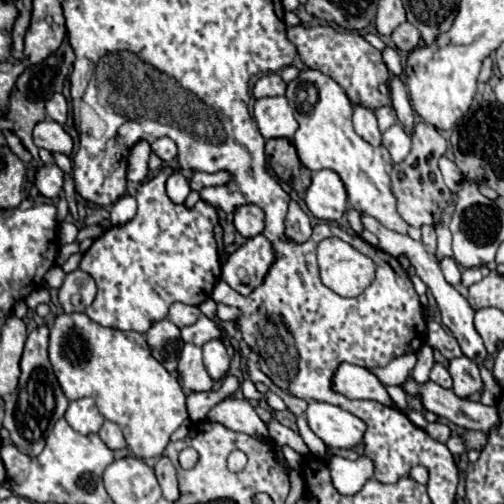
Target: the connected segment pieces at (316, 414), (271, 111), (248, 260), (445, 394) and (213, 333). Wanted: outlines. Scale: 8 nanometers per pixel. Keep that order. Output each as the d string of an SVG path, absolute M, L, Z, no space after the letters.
M310 401L306 407L306 419L308 427L328 447L350 449L358 445L364 435L364 423L358 417L324 401Z
M264 97L254 103L254 119L264 139L288 137L292 139L298 123L286 97Z
M256 235L228 257L222 267L222 279L240 295L248 295L262 283L272 261L270 241L264 235Z
M408 379L402 387L408 395L418 393L426 411L432 411L438 417L444 417L464 429L482 431L488 435L494 427L500 425L500 415L496 407L486 407L482 403L462 399L452 389L444 389L432 381L428 381L426 385L418 385L412 379Z
M200 315L198 321L194 325L188 325L182 329L182 341L184 343L192 343L192 345L204 345L206 341L210 339L218 339L220 337L220 331L218 327L214 325L212 319Z

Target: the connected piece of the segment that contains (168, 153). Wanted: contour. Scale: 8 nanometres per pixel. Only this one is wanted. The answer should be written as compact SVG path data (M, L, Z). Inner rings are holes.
M160 137L152 143L152 151L166 163L170 163L176 157L176 143L168 137Z

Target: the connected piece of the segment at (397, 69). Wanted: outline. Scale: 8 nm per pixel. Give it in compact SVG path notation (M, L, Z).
M384 47L382 57L384 57L384 63L386 63L386 67L390 69L390 73L392 73L392 75L400 75L400 73L402 73L400 55L398 55L398 51L396 51L396 49L392 49L392 47Z

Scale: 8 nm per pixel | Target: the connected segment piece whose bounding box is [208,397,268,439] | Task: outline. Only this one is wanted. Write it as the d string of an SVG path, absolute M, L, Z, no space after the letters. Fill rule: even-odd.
M230 397L228 401L222 401L220 405L212 407L208 413L208 419L222 423L224 427L228 427L232 431L240 431L240 433L246 433L256 439L268 439L266 423L256 415L252 403L248 403L248 401Z

